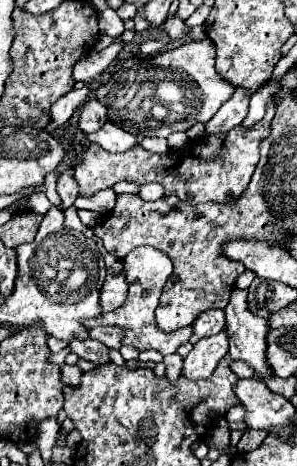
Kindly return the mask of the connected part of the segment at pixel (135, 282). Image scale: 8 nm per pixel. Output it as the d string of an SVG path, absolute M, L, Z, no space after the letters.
M141 246L141 248L135 248L133 252L129 252L129 256L123 260L123 268L125 268L127 282L129 282L129 294L127 294L125 304L121 308L117 308L115 312L101 314L101 316L97 316L97 320L89 320L89 328L95 328L95 326L123 326L127 330L123 344L129 344L137 350L157 350L163 356L177 352L177 348L191 338L193 328L163 332L163 330L159 330L157 320L155 320L155 304L157 304L157 300L161 296L161 290L163 290L167 278L171 276L171 270L173 270L171 260L155 248Z

